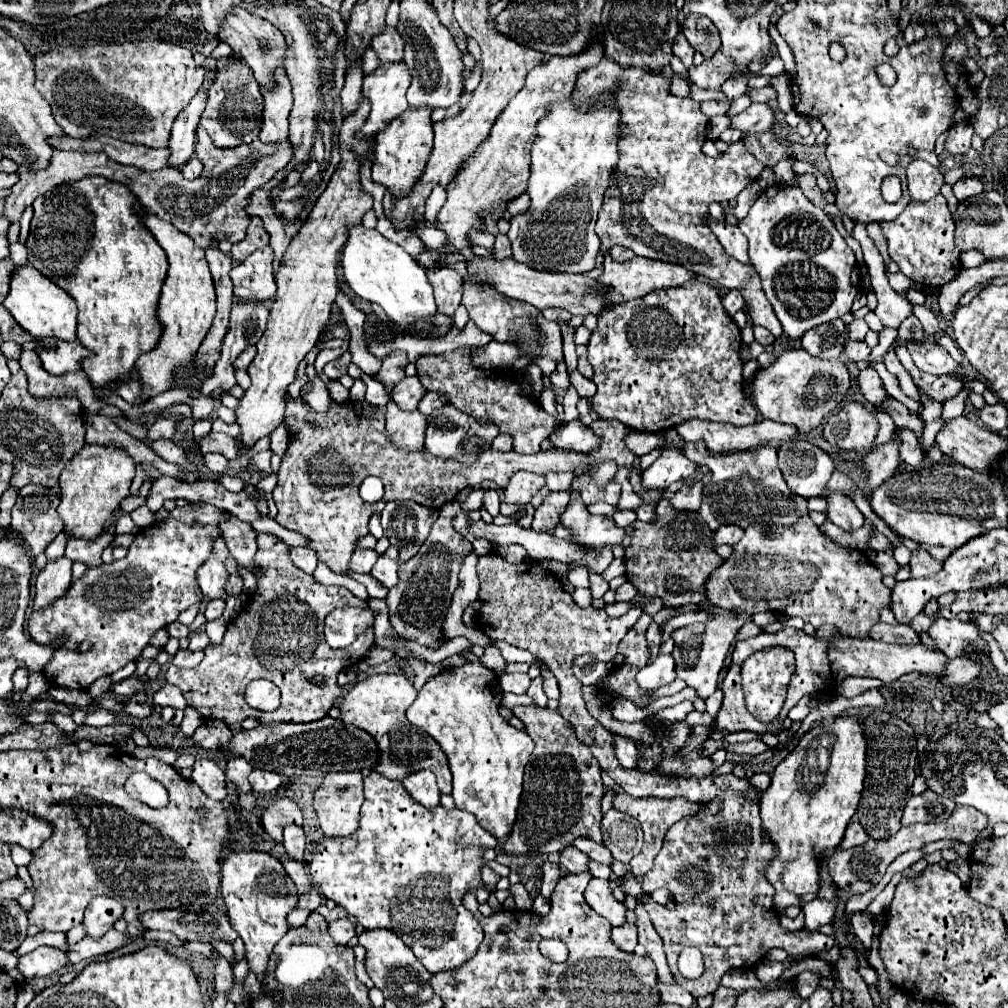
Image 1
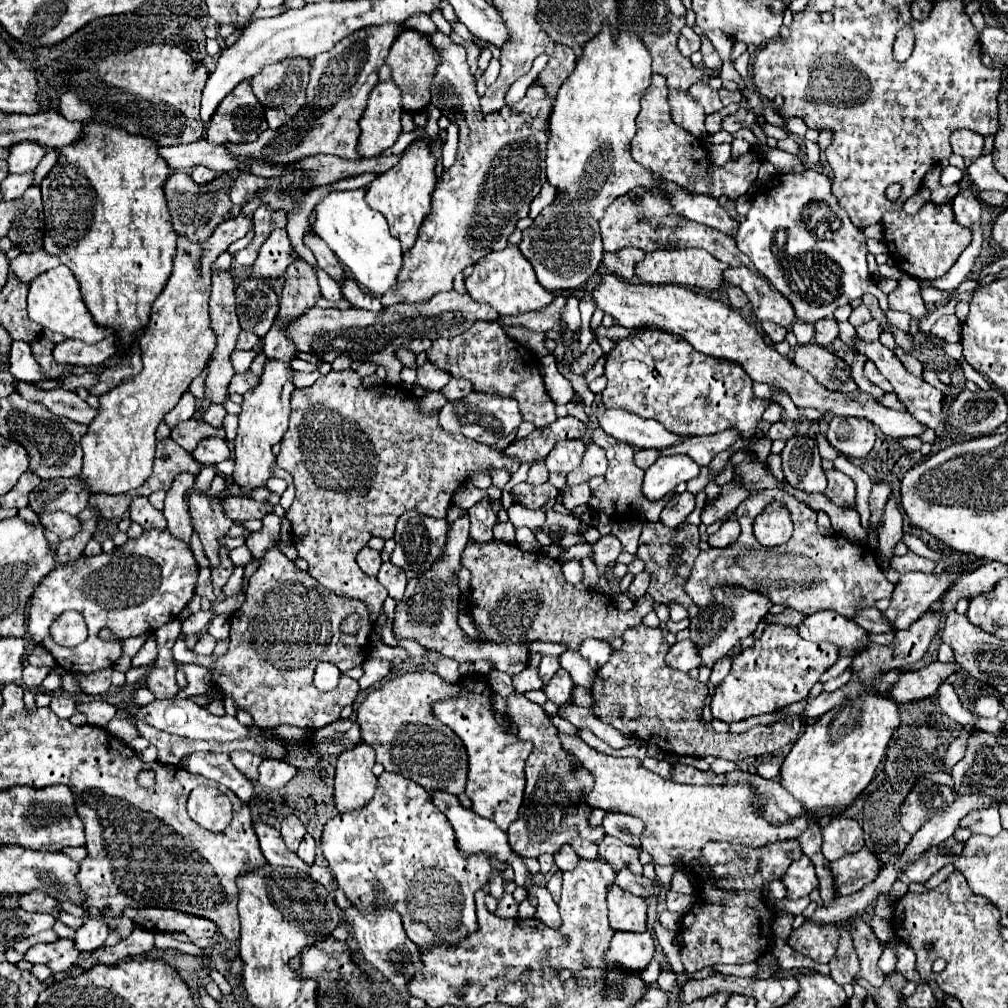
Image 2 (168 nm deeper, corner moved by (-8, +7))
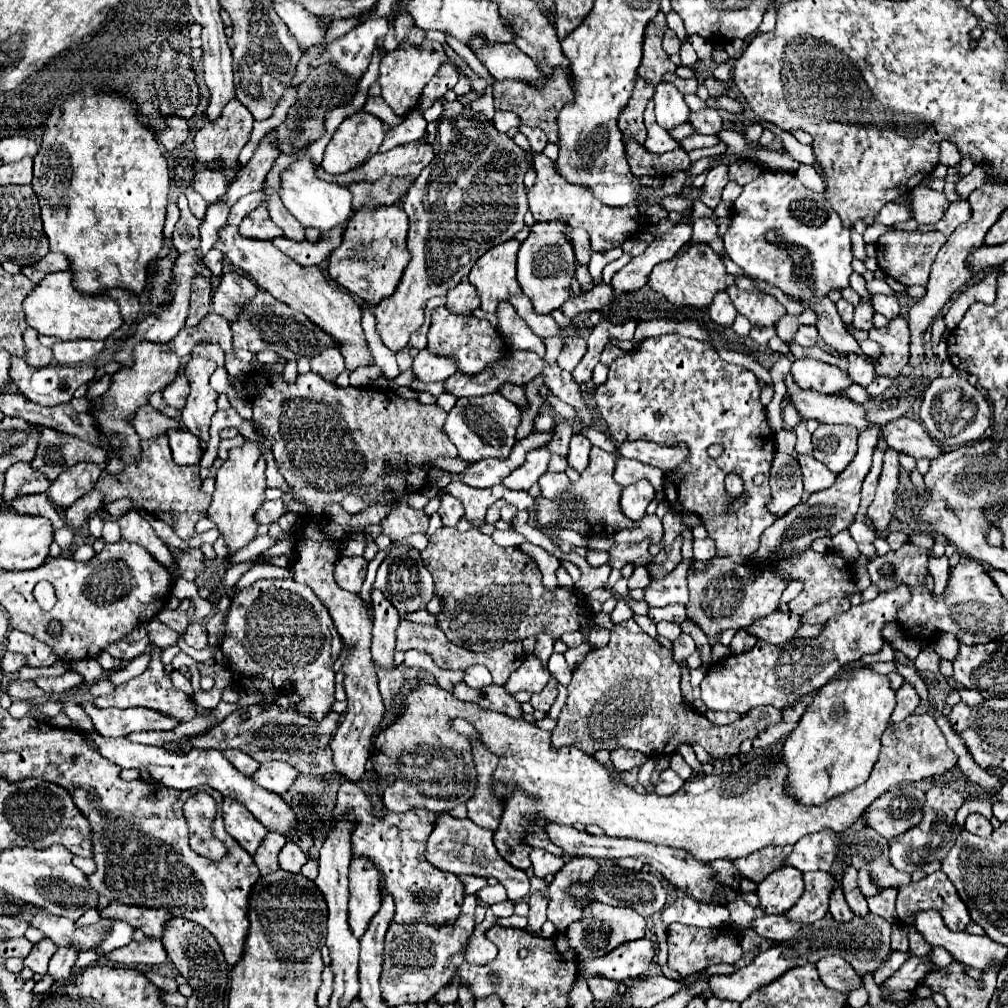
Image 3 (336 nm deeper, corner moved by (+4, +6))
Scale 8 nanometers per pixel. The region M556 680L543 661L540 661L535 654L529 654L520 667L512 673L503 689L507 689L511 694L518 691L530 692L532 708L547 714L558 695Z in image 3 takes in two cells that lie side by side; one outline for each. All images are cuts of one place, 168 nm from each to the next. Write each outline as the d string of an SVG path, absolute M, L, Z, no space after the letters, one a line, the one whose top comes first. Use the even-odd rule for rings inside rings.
M529 654L520 667L511 675L503 689L509 693L528 691L531 694L541 693L548 680L551 680L551 673L535 654Z
M551 676L551 680L548 680L548 684L541 690L541 693L531 694L530 705L534 710L540 710L543 713L548 713L550 707L554 704L554 700L558 695L557 684L554 676Z

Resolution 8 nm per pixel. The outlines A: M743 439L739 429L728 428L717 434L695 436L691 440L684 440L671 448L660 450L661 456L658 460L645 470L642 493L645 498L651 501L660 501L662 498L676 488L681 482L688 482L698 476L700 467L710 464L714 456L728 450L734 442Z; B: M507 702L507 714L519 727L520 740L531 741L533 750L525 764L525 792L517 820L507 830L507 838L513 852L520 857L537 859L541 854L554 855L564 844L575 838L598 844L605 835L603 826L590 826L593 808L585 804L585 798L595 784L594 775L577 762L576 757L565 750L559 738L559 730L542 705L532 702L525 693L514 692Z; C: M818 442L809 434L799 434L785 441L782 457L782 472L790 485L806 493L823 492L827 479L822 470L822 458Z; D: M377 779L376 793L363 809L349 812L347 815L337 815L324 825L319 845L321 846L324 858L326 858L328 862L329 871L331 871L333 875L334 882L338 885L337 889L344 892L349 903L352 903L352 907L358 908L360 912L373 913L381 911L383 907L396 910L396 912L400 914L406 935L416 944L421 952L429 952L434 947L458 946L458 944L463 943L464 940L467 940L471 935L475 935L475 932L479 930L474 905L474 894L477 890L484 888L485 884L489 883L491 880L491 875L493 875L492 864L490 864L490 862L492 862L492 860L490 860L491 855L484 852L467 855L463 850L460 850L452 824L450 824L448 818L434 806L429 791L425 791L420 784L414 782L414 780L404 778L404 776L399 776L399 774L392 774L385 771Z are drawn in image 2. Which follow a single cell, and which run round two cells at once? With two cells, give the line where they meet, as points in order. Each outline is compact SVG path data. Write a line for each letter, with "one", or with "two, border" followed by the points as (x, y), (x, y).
A: two, border (661, 456), (685, 453), (701, 466)
B: one
C: one
D: one

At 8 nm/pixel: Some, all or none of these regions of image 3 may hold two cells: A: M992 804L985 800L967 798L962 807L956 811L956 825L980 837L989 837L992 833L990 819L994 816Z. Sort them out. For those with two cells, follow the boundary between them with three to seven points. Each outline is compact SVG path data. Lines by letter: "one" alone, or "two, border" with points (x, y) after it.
A: two, border (989, 820), (980, 813), (971, 813), (965, 819), (963, 829)

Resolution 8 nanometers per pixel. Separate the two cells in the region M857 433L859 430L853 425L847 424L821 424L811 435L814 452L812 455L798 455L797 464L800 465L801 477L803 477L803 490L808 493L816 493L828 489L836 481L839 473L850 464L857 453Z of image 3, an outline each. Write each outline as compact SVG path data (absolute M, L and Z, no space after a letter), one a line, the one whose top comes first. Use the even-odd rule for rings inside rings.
M821 424L811 435L812 455L837 476L856 456L857 433L853 425Z
M798 455L795 457L800 465L801 477L803 477L803 490L808 493L816 493L823 489L828 489L836 481L836 475L820 463L813 455Z

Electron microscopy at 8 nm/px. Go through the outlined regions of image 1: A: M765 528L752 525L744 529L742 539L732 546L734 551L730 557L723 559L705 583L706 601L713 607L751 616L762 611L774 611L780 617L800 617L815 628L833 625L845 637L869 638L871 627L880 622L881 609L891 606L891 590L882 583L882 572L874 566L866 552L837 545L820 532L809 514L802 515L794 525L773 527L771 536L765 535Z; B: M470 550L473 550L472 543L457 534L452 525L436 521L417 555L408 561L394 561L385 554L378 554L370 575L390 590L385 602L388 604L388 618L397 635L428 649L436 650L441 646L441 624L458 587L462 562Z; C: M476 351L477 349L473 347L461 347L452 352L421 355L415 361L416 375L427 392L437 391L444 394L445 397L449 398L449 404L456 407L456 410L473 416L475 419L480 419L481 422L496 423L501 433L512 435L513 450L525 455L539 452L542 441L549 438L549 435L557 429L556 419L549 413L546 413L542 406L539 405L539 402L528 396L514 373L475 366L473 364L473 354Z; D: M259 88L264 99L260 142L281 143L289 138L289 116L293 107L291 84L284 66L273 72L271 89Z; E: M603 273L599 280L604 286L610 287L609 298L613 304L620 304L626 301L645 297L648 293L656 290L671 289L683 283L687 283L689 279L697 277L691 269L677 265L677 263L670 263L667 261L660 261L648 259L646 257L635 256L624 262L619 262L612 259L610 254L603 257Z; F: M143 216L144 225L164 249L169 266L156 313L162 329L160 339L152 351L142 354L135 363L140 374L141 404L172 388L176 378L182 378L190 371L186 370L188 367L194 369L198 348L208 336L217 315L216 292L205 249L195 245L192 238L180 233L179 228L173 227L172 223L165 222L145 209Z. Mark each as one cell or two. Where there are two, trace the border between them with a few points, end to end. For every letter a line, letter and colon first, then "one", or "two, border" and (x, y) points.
A: one
B: two, border (399, 562), (397, 566), (397, 583), (390, 589)
C: one
D: one
E: one
F: one

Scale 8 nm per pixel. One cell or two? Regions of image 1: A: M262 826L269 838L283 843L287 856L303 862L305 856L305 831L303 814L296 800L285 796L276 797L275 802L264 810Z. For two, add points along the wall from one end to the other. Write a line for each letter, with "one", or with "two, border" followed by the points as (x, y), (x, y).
A: two, border (302, 826), (293, 823), (288, 824), (282, 830), (283, 842)

